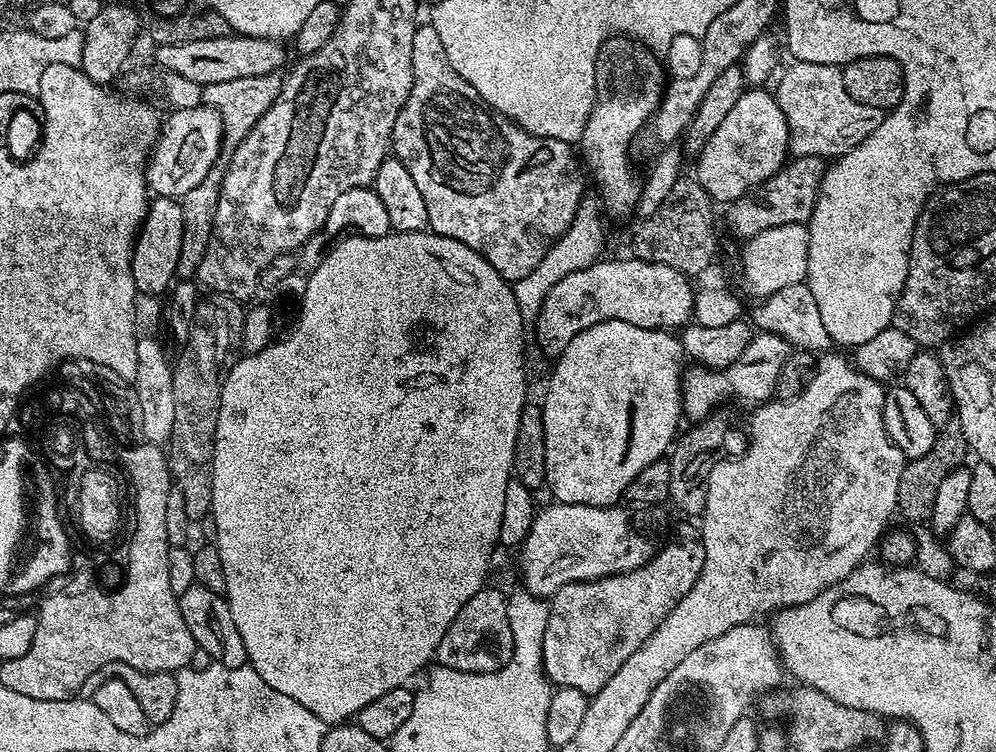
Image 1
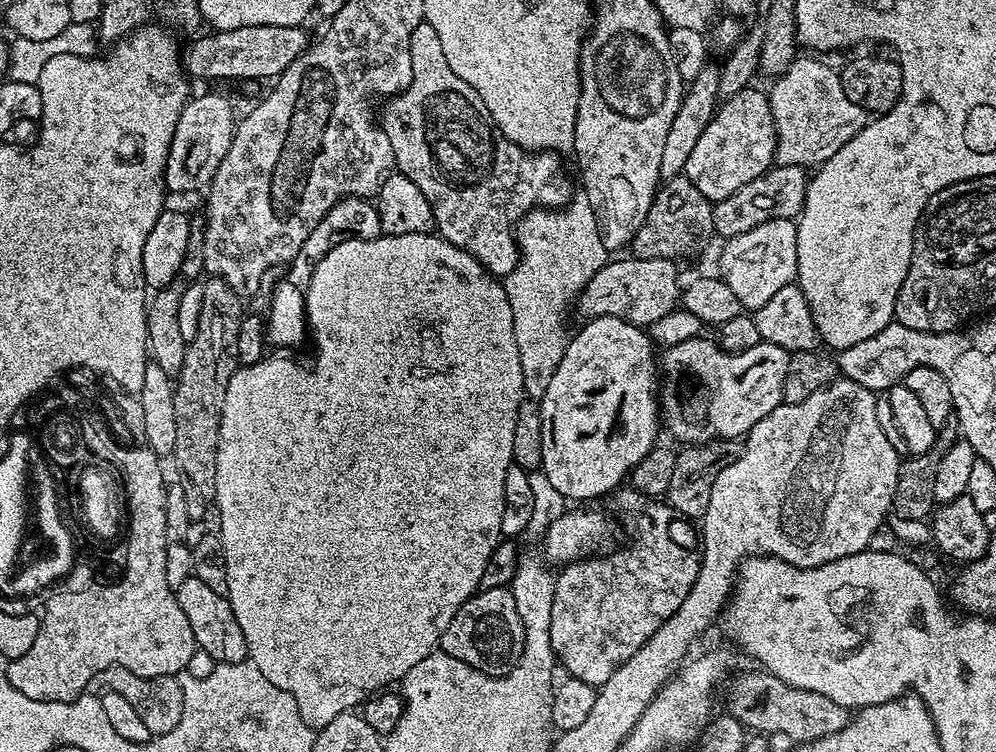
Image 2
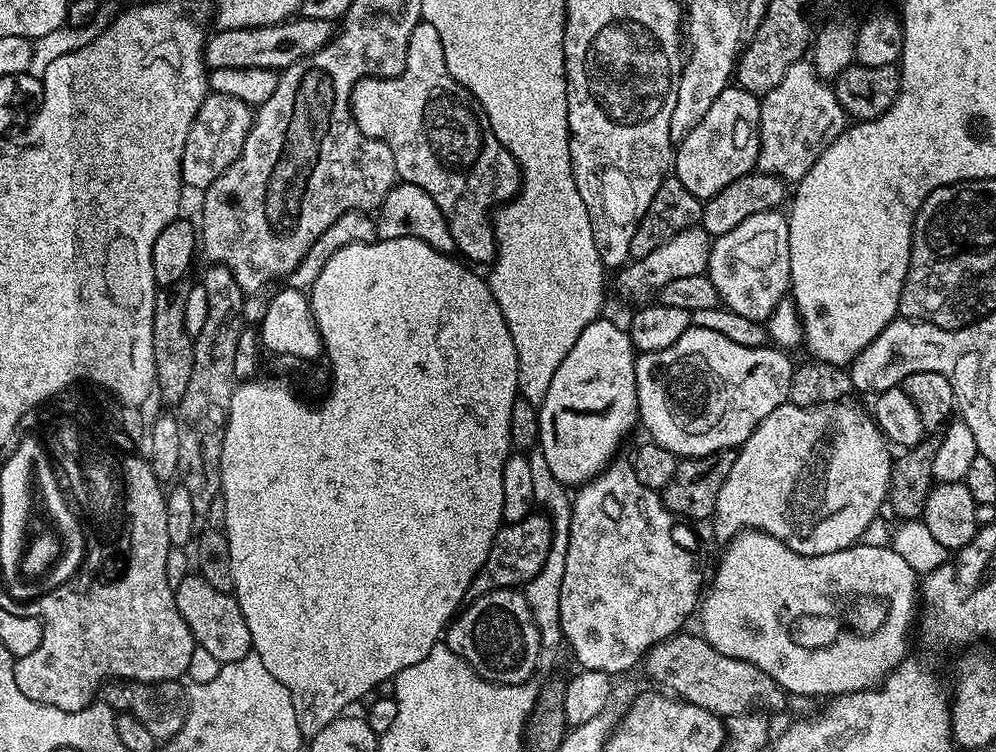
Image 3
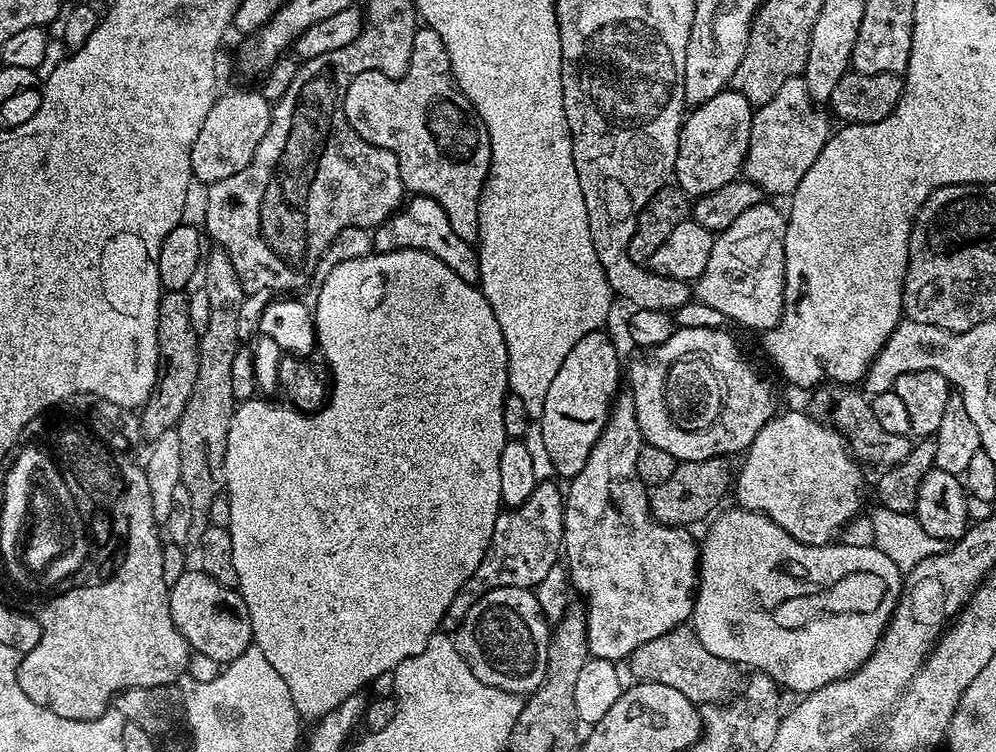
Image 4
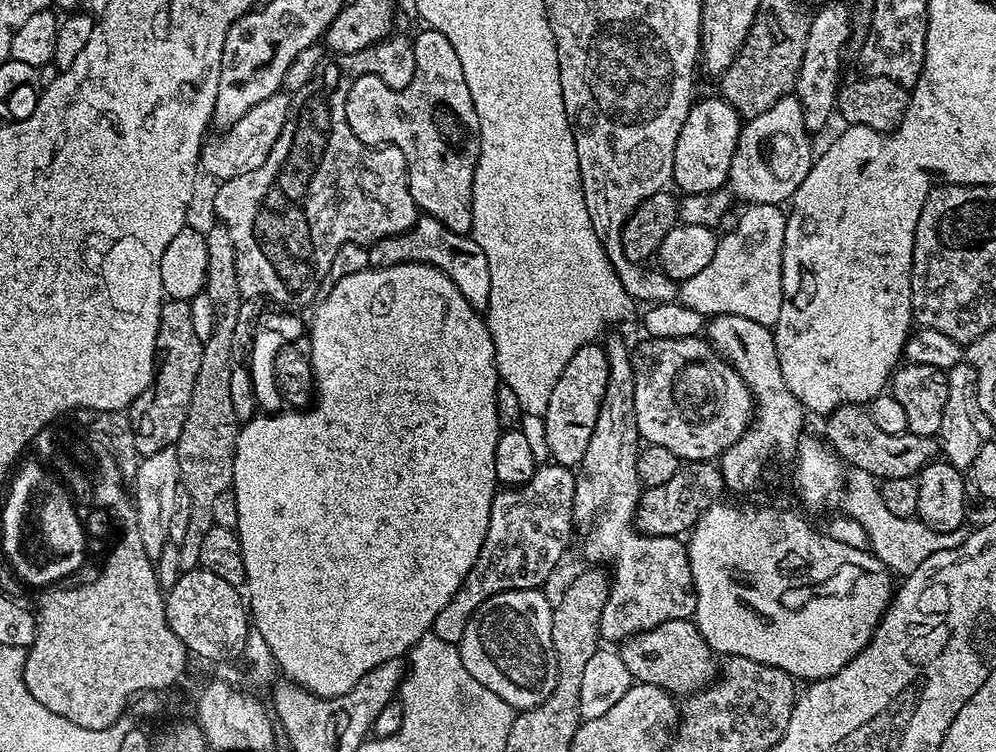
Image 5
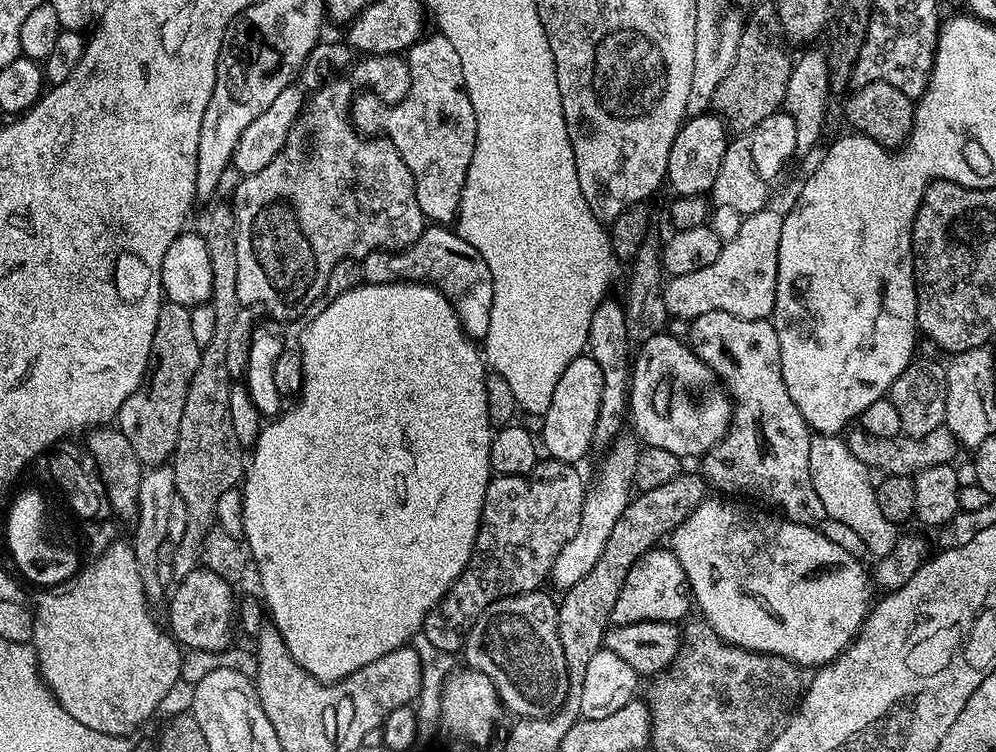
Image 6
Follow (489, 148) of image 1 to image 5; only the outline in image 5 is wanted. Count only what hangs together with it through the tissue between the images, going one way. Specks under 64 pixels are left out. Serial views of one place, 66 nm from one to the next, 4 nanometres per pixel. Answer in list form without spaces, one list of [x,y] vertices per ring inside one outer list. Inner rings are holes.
[[[425,27],[423,31],[412,40],[414,78],[411,82],[395,90],[381,87],[381,92],[372,101],[364,96],[356,96],[353,100],[351,97],[346,112],[348,125],[364,144],[391,145],[402,150],[402,158],[406,158],[408,167],[410,194],[417,209],[454,230],[454,234],[467,236],[472,231],[472,183],[480,153],[480,119],[470,98],[470,86],[466,86],[466,74],[462,74],[462,62],[458,62],[458,54],[454,54],[454,46],[450,46],[446,34],[438,34],[438,30]]]

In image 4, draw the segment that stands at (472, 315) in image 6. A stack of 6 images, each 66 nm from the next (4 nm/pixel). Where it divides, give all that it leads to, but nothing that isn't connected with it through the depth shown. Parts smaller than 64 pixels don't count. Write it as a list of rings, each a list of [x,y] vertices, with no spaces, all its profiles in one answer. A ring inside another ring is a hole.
[[[413,195],[405,199],[399,210],[389,220],[379,224],[371,235],[372,247],[377,252],[393,252],[407,248],[422,250],[446,262],[446,266],[450,266],[450,270],[454,270],[458,278],[473,282],[480,279],[480,257],[477,249],[469,241],[458,238],[458,234],[454,234],[454,226],[450,226],[450,218],[446,218],[446,210],[442,210],[442,206],[438,206],[438,202],[434,202],[432,198]]]

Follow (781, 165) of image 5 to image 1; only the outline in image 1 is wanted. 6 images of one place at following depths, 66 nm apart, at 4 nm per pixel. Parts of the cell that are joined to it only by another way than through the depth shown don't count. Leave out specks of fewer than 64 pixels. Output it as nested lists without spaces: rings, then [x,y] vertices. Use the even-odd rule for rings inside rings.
[[[801,60],[789,63],[789,68],[784,73],[781,71],[780,85],[774,88],[774,95],[782,114],[786,118],[788,127],[788,151],[793,157],[818,156],[821,158],[839,158],[845,156],[854,146],[858,146],[862,134],[873,127],[869,109],[860,107],[850,94],[846,94],[843,71],[835,63],[815,64]]]

